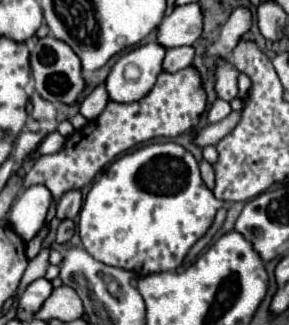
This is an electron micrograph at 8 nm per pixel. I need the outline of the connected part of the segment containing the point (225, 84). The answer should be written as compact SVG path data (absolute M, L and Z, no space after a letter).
M226 60L218 62L218 70L216 70L216 92L218 98L232 102L238 96L238 84L236 84L238 72L234 70L232 64L228 64Z

